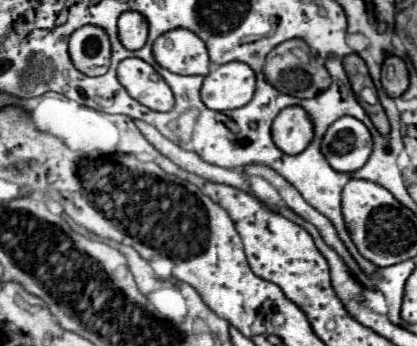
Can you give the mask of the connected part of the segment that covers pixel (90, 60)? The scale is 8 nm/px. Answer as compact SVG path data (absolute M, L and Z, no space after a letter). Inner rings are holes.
M98 26L78 28L70 36L68 54L76 70L86 76L102 76L110 68L110 42Z

